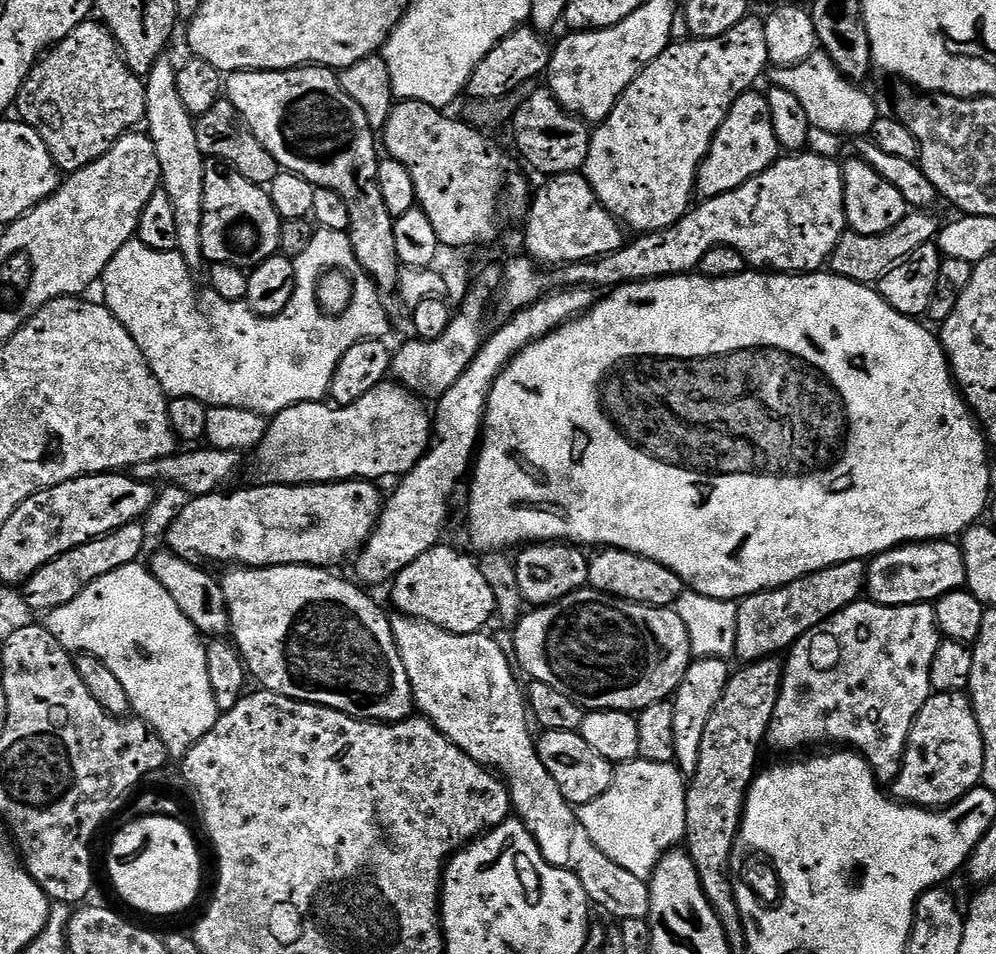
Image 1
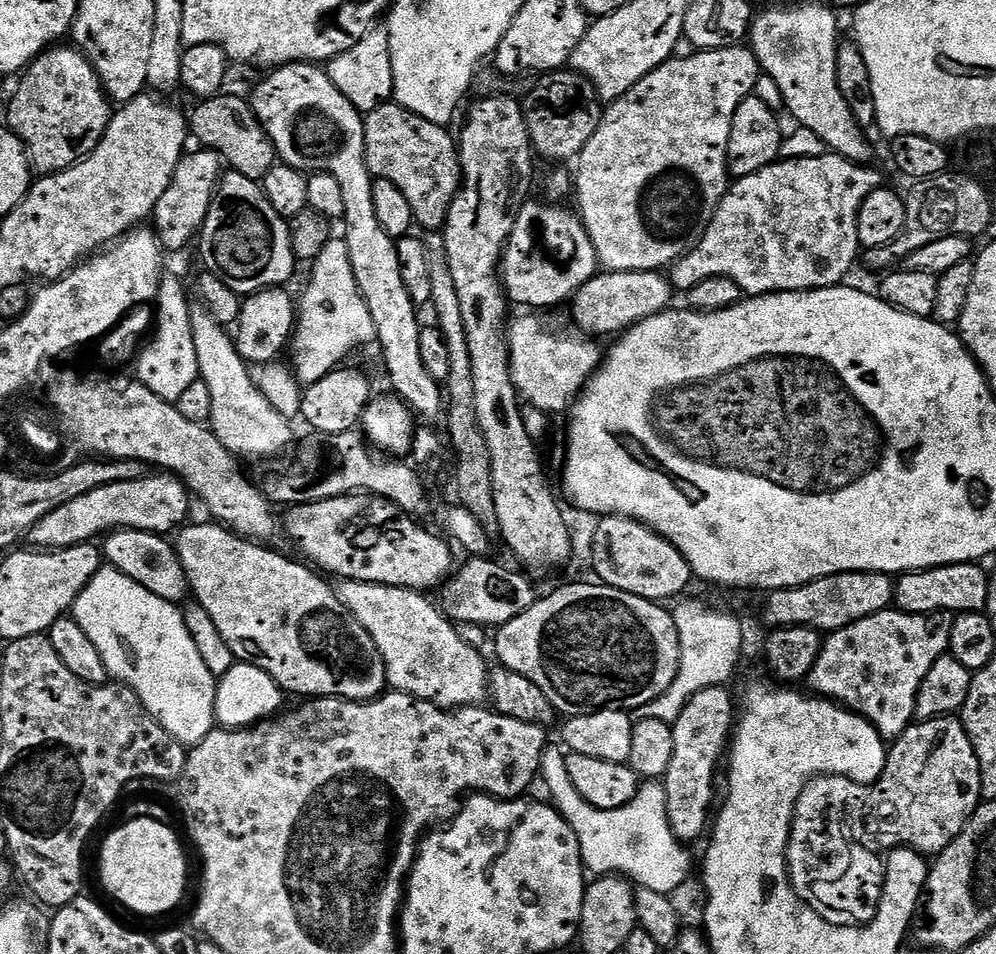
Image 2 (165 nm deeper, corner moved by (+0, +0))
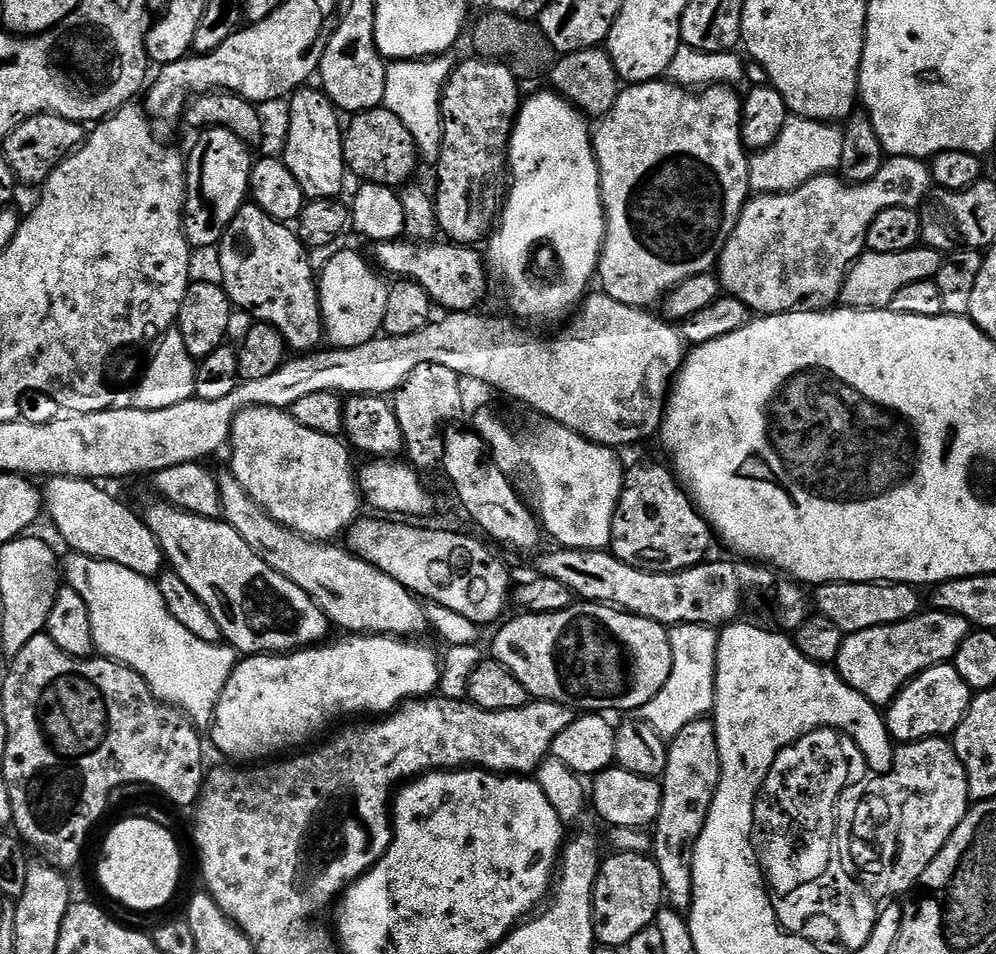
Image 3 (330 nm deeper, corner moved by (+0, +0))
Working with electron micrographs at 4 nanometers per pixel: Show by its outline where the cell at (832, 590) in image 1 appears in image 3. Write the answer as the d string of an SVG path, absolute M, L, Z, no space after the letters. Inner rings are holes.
M838 582L819 585L815 592L815 611L830 618L830 622L834 622L834 626L838 626L838 630L842 630L845 634L870 630L874 626L890 626L894 622L906 622L910 618L919 616L922 611L920 596L916 593L919 591L911 584Z

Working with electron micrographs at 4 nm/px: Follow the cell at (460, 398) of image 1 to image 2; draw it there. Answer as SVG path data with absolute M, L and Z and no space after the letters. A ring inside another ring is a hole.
M600 270L594 278L590 278L590 282L586 282L572 296L570 300L572 320L580 327L577 329L589 337L598 338L602 335L611 337L613 334L625 332L627 328L633 328L635 324L654 314L669 311L671 304L668 303L671 302L672 296L674 297L674 289L671 279L663 271Z

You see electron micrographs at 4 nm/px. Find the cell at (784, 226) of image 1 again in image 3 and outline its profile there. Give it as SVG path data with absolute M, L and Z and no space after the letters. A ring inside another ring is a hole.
M888 156L882 170L865 184L845 184L836 174L810 178L789 192L765 192L749 199L720 255L718 279L727 295L738 298L757 317L787 312L822 312L840 299L848 269L866 251L870 222L882 210L919 209L933 187L929 165L919 156Z

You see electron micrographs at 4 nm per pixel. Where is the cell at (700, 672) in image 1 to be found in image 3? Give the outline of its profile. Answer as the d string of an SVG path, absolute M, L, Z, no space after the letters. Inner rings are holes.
M708 718L690 722L690 726L681 730L668 744L666 770L660 785L662 810L654 825L656 840L654 836L650 844L658 870L662 870L667 907L675 912L687 913L692 906L692 855L702 834L702 826L706 826L719 781L720 755L715 723Z

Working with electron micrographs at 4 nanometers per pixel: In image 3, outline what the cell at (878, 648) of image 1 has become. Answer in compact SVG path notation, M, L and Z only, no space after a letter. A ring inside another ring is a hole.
M924 610L906 622L847 633L834 667L858 694L874 705L887 706L919 672L925 672L935 664L955 661L958 646L962 646L969 631L968 620L958 614Z

